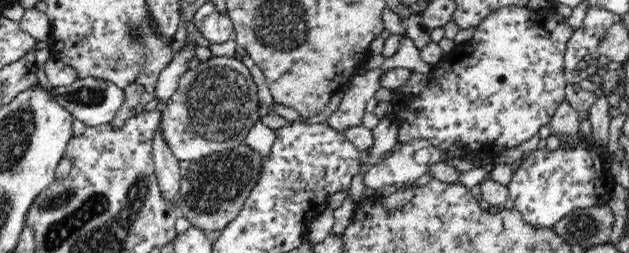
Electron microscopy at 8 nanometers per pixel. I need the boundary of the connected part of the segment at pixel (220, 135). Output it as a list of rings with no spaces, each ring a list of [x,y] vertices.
[[[213,56],[181,76],[175,93],[161,112],[159,128],[179,162],[196,161],[243,144],[251,127],[259,121],[259,101],[257,84],[241,60]]]

